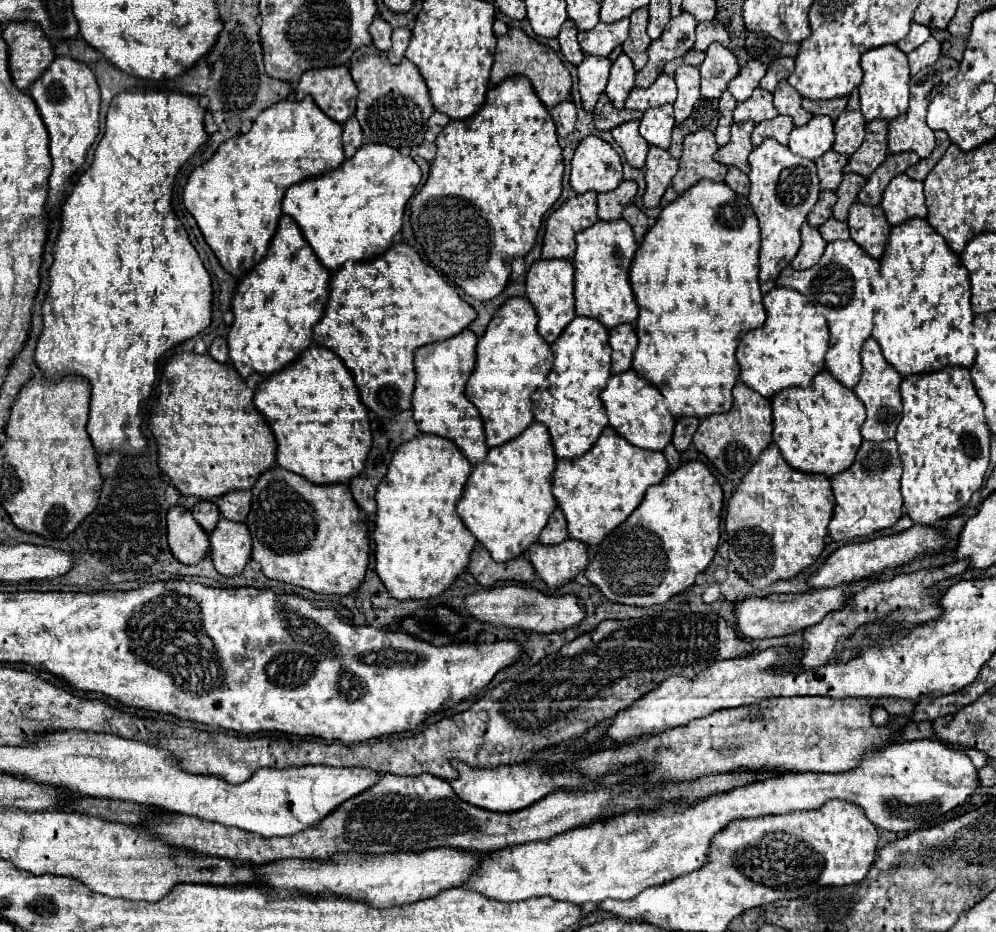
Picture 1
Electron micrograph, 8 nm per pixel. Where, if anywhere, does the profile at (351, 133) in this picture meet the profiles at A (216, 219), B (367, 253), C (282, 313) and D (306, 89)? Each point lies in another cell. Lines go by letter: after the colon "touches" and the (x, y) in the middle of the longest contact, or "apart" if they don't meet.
A: touches (341, 142)
B: touches (354, 152)
C: apart
D: touches (347, 119)

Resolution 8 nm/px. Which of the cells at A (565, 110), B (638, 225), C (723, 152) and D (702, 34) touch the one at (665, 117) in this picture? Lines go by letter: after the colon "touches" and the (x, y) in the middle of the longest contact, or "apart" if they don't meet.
A: apart
B: apart
C: apart
D: apart

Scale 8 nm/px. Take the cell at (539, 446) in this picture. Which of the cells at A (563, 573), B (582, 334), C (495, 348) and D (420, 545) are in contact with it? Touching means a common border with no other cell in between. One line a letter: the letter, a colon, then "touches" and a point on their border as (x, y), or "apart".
A: touches (529, 546)
B: touches (547, 429)
C: touches (511, 439)
D: touches (459, 514)

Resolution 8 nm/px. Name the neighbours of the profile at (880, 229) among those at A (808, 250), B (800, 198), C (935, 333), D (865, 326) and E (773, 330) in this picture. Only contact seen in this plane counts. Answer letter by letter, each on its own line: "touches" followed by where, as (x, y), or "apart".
A: apart
B: apart
C: touches (885, 244)
D: touches (861, 248)
E: apart

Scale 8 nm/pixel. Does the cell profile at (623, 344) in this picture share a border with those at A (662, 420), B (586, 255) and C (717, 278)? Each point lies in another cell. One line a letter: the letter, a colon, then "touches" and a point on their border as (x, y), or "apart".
A: touches (622, 371)
B: touches (622, 323)
C: touches (636, 345)

